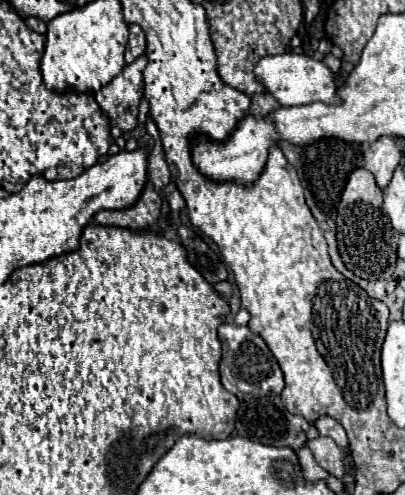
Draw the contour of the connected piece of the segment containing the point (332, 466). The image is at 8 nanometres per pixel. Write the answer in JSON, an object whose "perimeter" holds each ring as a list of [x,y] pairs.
{"perimeter":[[[319,436],[313,440],[307,440],[307,448],[313,452],[317,464],[321,464],[321,468],[325,468],[329,474],[343,478],[345,474],[345,464],[343,464],[343,454],[341,448],[335,444],[335,440],[327,438],[327,436]]]}

